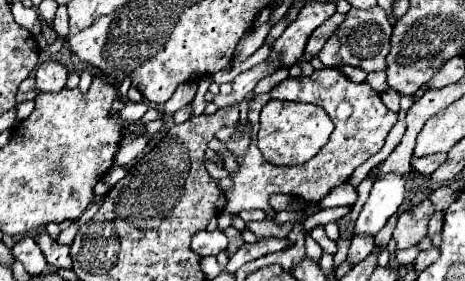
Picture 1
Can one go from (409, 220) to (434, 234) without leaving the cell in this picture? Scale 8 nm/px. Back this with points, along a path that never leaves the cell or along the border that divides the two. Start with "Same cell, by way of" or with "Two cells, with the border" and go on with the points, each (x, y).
Two cells, with the border (427, 236), (428, 223), (430, 217), (432, 217), (435, 211)

